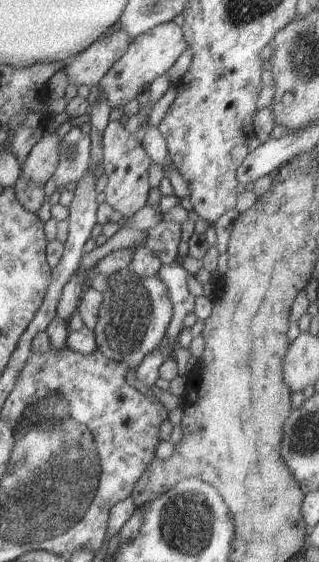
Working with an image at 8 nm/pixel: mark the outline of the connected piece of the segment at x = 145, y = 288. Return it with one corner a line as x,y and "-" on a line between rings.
126,268
107,277
107,289
102,294
100,312
93,327
97,350
106,358
123,364
127,368
136,367
141,359
152,352
164,337
167,323
173,309
168,297
166,286
155,275
141,278
130,273

